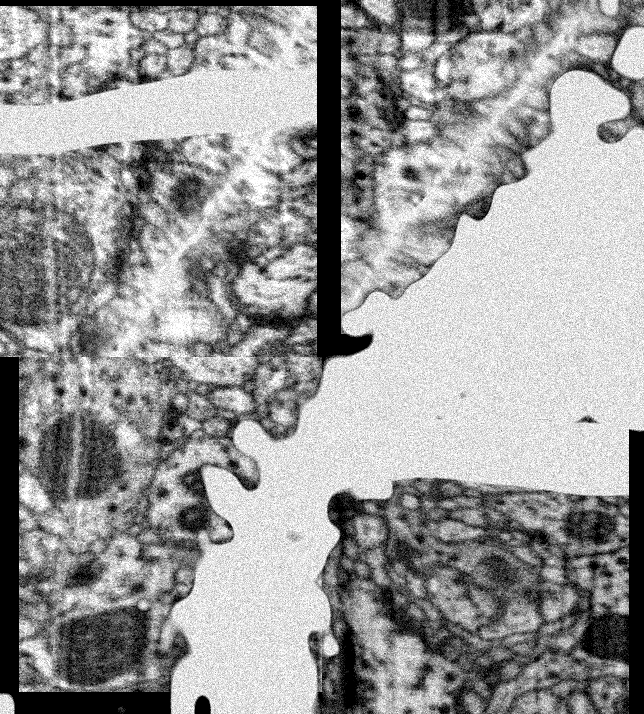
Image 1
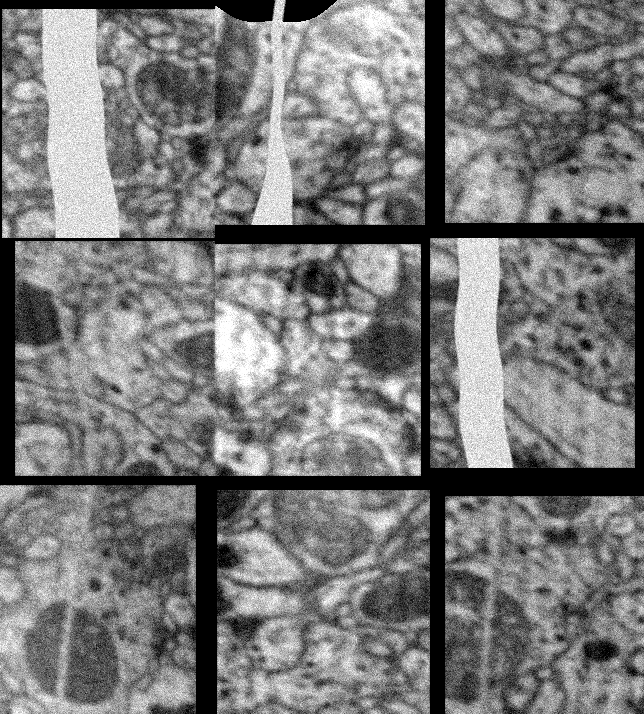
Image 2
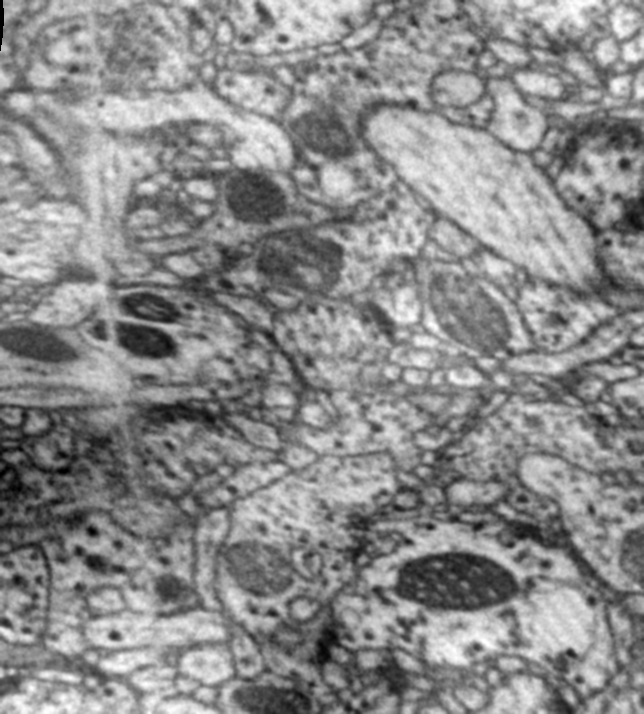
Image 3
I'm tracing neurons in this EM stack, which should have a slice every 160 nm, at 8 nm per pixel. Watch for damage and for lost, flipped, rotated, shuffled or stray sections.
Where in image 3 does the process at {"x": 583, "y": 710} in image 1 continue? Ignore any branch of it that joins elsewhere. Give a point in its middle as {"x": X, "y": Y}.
{"x": 639, "y": 539}

